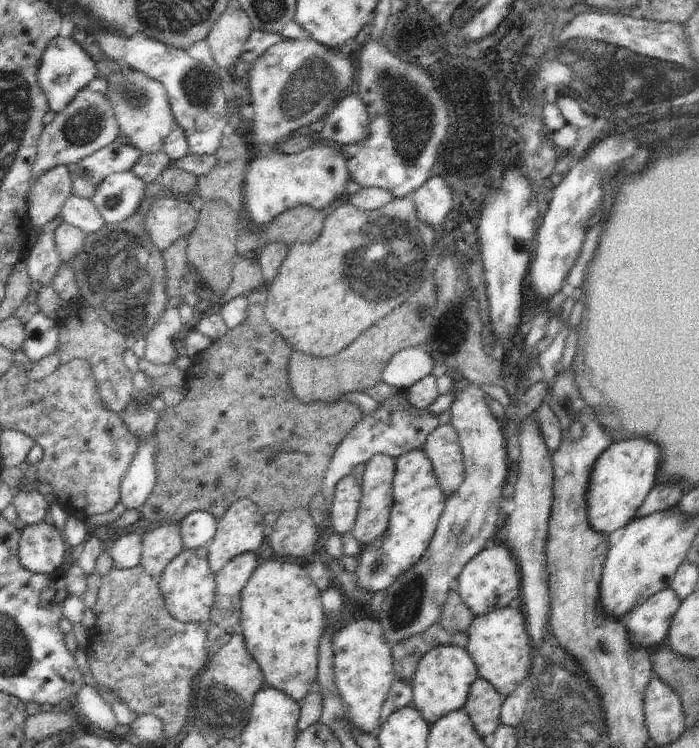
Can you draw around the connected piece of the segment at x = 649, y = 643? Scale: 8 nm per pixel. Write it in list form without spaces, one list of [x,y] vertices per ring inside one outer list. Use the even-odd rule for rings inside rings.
[[[668,587],[637,606],[625,619],[628,642],[632,648],[646,648],[654,653],[666,640],[673,616],[682,601]]]

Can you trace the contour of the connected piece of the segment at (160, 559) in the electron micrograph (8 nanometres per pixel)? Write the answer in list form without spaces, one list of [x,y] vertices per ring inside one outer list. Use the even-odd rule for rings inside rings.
[[[180,523],[162,525],[142,537],[141,560],[142,568],[155,579],[161,577],[164,568],[183,551],[180,536]]]

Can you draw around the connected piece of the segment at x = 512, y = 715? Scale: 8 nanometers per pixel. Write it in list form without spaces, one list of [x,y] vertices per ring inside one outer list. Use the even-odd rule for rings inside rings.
[[[530,675],[518,685],[510,696],[505,697],[499,714],[500,722],[503,725],[518,728],[524,722],[526,702],[535,695],[537,685],[535,677]]]

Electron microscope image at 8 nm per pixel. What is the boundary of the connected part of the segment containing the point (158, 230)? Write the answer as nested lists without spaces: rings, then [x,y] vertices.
[[[172,197],[156,200],[146,216],[146,231],[162,253],[182,236],[190,235],[199,217],[199,206]]]

